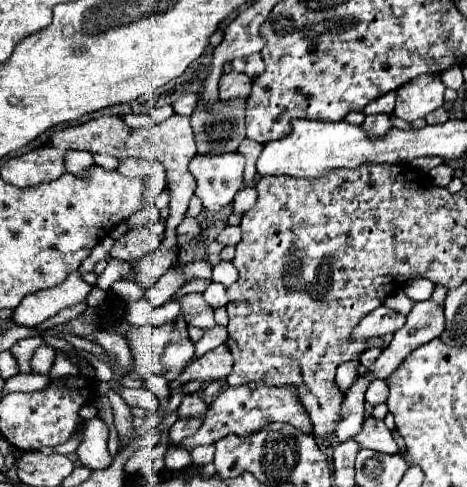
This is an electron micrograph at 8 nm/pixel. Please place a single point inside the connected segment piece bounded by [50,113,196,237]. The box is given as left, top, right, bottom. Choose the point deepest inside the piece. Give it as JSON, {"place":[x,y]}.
{"place":[171,142]}

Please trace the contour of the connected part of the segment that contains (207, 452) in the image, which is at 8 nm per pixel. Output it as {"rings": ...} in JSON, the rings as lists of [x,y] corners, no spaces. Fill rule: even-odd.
{"rings":[[[206,445],[206,447],[194,447],[190,451],[192,455],[192,465],[194,467],[204,467],[208,463],[212,463],[214,459],[214,445]]]}

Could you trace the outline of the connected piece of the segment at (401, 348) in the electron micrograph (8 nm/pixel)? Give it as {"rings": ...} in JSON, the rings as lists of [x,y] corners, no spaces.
{"rings":[[[422,301],[410,311],[406,325],[394,333],[392,343],[382,351],[376,363],[368,369],[372,379],[386,379],[416,347],[436,339],[444,331],[442,305]]]}

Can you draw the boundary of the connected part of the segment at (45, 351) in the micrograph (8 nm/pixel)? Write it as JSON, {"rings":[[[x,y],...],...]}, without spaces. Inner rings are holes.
{"rings":[[[46,345],[38,347],[30,359],[32,373],[36,373],[36,375],[48,375],[52,363],[54,363],[54,351],[52,351],[52,347],[46,347]]]}

